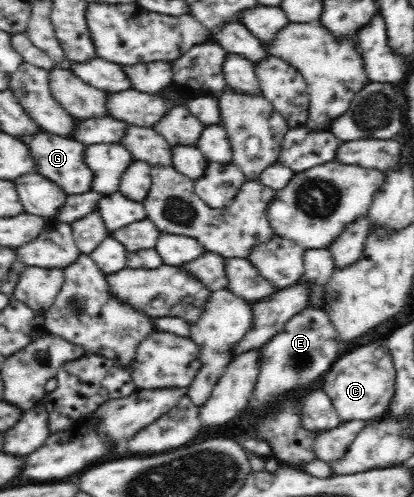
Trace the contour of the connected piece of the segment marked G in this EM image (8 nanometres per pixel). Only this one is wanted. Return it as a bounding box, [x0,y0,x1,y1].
[21,132,93,194]

